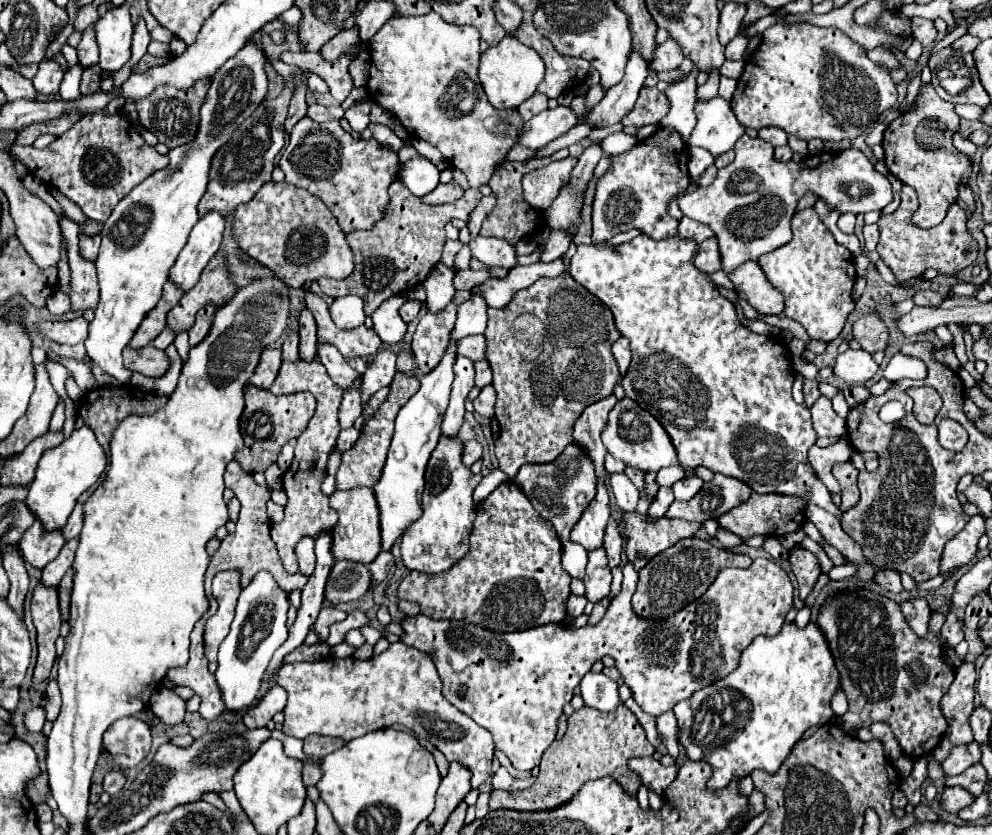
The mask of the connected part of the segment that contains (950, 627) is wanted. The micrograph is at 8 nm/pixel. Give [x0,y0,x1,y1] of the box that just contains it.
[942,613,964,647]

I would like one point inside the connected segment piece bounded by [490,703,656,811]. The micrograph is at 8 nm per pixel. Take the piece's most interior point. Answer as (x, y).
(597, 744)

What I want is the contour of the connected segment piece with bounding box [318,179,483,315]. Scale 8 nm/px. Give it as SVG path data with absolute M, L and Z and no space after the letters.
M396 179L390 189L390 205L384 213L384 217L374 225L370 231L354 231L348 233L346 239L350 243L350 249L354 251L356 269L354 273L344 281L332 281L332 279L320 279L320 289L324 295L330 297L342 297L342 295L358 295L364 301L366 315L372 315L382 301L390 299L396 293L404 293L408 289L408 281L424 281L428 277L428 271L436 267L440 261L444 239L446 239L446 223L452 217L467 221L472 209L480 203L482 193L480 189L468 189L458 201L448 205L424 205L418 197L414 197L400 179Z

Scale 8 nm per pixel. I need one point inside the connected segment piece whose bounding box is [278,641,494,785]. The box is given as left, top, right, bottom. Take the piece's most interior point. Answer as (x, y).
(346, 698)

